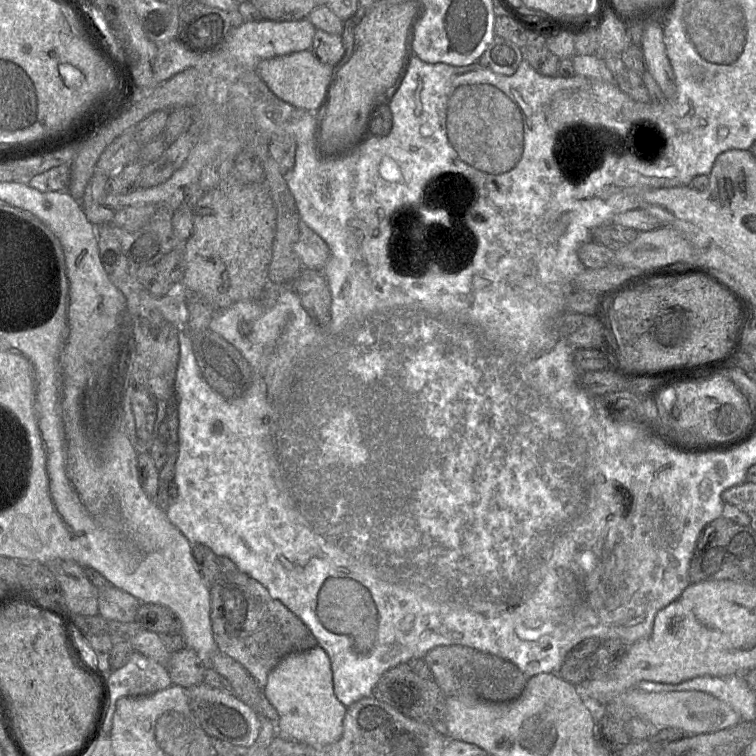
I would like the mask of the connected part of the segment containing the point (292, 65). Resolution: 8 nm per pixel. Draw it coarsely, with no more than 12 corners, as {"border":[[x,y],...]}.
{"border":[[307,50],[262,60],[276,97],[316,115],[334,67]]}

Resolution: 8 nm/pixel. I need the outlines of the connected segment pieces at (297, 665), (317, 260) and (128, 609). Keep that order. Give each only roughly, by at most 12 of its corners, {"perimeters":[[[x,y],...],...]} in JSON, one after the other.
{"perimeters":[[[319,645],[284,657],[263,694],[277,735],[340,739],[347,708]],[[302,220],[294,250],[303,269],[322,270],[328,245]],[[109,585],[98,589],[99,615],[134,622],[140,601]]]}

